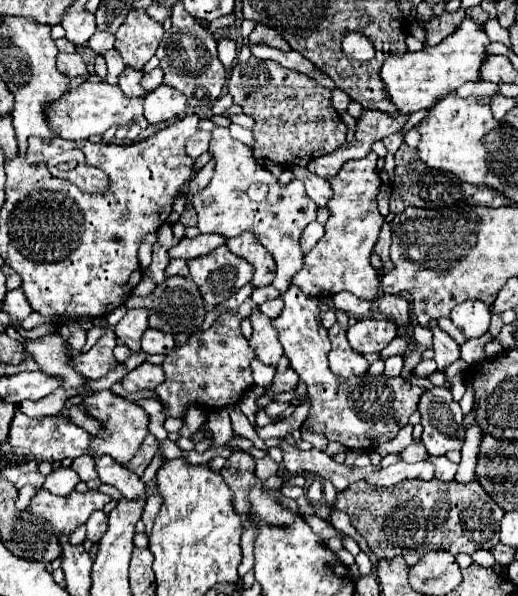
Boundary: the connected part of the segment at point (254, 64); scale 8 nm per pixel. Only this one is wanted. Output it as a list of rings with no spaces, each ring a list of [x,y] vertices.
[[[251,57],[247,63],[237,63],[231,69],[227,91],[233,103],[243,107],[243,113],[253,117],[253,157],[269,159],[277,165],[307,165],[319,155],[327,155],[345,143],[347,127],[331,105],[331,91],[315,79],[283,69],[275,61]]]

